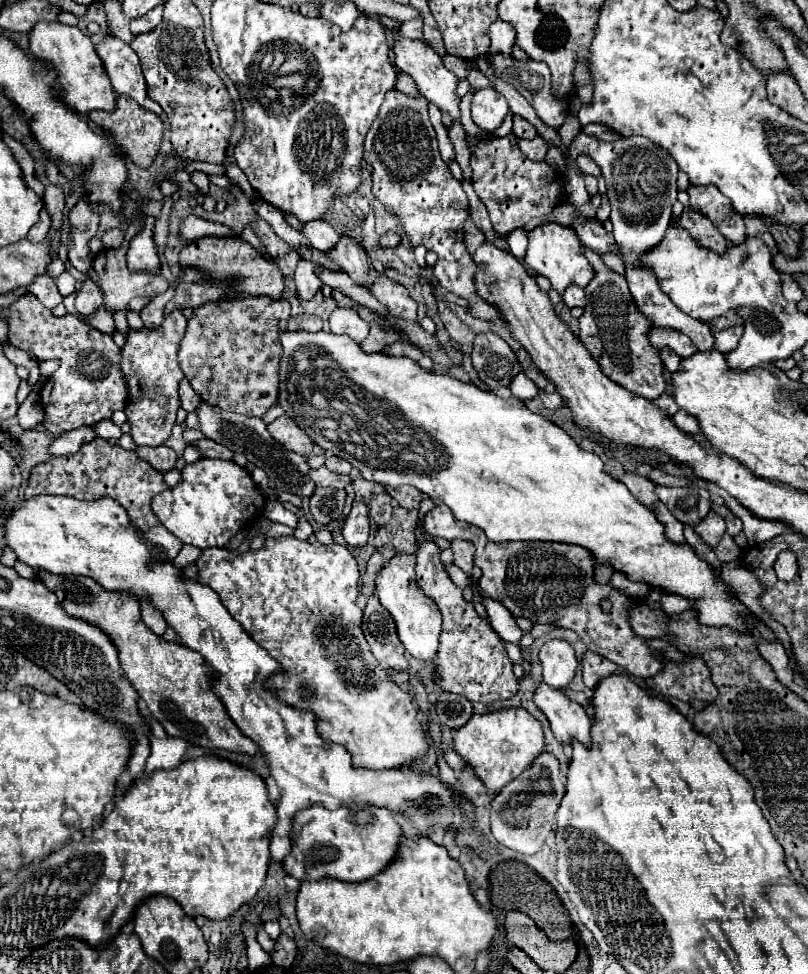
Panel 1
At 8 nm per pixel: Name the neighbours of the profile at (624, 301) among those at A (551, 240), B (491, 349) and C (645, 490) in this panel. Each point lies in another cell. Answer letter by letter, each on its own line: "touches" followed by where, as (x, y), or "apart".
A: touches (591, 265)
B: apart
C: apart

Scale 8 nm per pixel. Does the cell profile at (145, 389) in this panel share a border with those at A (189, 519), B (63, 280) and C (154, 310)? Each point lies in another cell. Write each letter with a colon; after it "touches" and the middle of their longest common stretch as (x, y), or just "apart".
A: apart
B: apart
C: touches (156, 327)

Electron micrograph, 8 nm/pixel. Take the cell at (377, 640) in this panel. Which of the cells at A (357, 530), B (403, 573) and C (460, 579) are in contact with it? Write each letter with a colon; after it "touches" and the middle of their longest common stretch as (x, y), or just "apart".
A: apart
B: touches (393, 621)
C: apart

